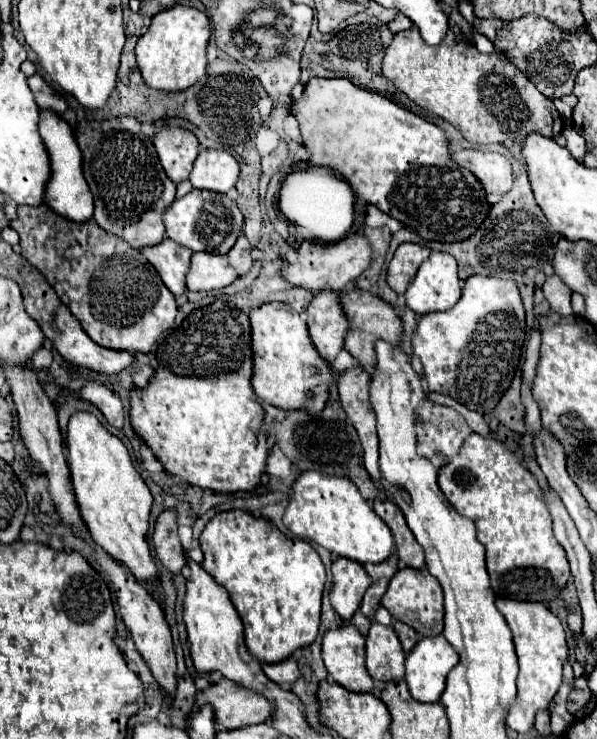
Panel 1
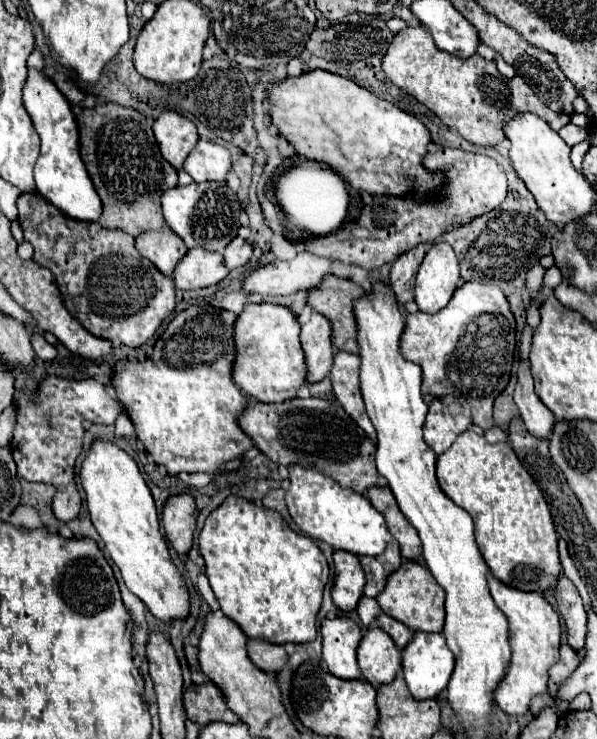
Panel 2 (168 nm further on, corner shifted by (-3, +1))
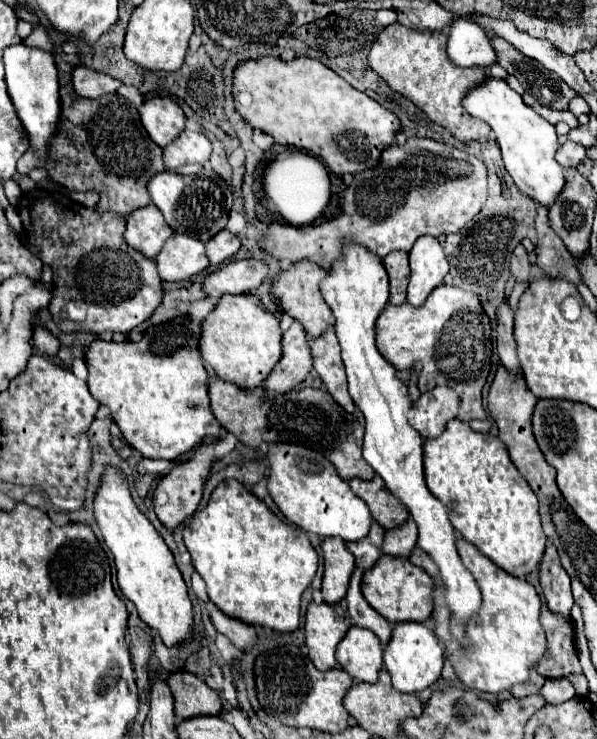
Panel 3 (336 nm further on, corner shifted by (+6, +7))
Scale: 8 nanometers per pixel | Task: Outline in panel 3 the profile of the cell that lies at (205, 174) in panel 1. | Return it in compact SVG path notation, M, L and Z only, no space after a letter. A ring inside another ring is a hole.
M183 130L177 140L163 148L163 162L167 170L175 170L183 164L205 164L211 156L211 142L203 132Z

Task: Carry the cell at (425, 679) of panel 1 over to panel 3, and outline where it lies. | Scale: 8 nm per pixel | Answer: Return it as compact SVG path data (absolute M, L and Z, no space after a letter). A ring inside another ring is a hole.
M399 622L393 626L393 636L383 652L385 668L391 674L393 688L399 692L421 692L429 688L439 676L445 660L445 650L429 628L419 622Z

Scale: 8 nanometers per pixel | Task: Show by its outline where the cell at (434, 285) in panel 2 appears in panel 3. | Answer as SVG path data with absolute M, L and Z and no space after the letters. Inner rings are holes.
M421 236L413 248L409 250L411 278L407 288L407 302L413 306L421 306L425 298L437 288L449 272L447 258L437 238Z

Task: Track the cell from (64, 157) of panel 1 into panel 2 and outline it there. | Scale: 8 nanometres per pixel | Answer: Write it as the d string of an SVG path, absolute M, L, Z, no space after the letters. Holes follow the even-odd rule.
M28 70L24 106L42 140L42 150L34 168L38 194L42 194L42 198L46 198L52 206L58 206L58 210L62 210L70 218L78 218L82 222L96 222L102 214L102 204L80 158L78 126L70 104L44 72Z

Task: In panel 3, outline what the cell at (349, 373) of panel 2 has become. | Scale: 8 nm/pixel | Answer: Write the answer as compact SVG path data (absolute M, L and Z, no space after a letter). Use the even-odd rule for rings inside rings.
M327 328L321 334L321 338L311 338L309 348L311 348L311 356L313 356L313 368L321 376L329 394L335 398L335 402L345 412L353 412L355 404L347 392L347 376L345 376L345 368L341 362L335 328Z

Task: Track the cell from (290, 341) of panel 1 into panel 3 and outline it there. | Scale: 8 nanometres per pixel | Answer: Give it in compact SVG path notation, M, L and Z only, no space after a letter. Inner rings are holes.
M253 294L241 296L223 296L217 306L209 312L209 316L201 324L201 338L199 338L199 352L203 360L215 370L221 380L229 380L239 388L257 388L263 384L267 374L273 370L277 360L281 358L281 328L279 320L267 312L261 300Z

